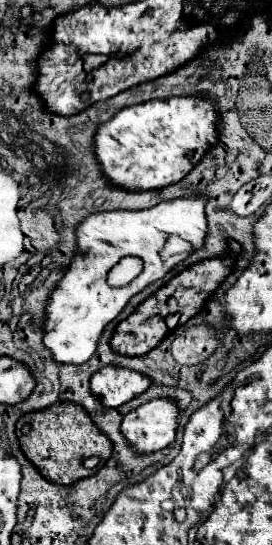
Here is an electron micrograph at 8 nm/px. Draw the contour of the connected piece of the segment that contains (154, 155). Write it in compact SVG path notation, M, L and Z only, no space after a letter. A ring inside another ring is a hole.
M187 96L187 98L169 98L169 100L149 100L149 102L145 102L145 104L135 104L135 106L129 106L129 108L123 108L123 110L119 110L111 120L107 120L107 122L103 122L103 124L99 124L99 128L97 128L97 132L95 132L95 142L93 142L93 150L95 150L95 156L97 156L97 162L99 162L99 166L101 166L101 172L103 172L103 176L113 184L113 186L117 186L117 188L125 188L125 190L131 190L131 192L145 192L145 190L159 190L159 188L165 188L165 186L169 186L169 184L175 184L175 182L179 182L199 160L201 160L201 156L205 154L205 150L211 146L211 144L215 144L217 142L217 132L213 130L213 122L219 118L219 114L217 114L217 110L207 102L207 100L203 100L203 98L193 98L193 96ZM187 154L193 154L193 158L191 160L187 160Z

